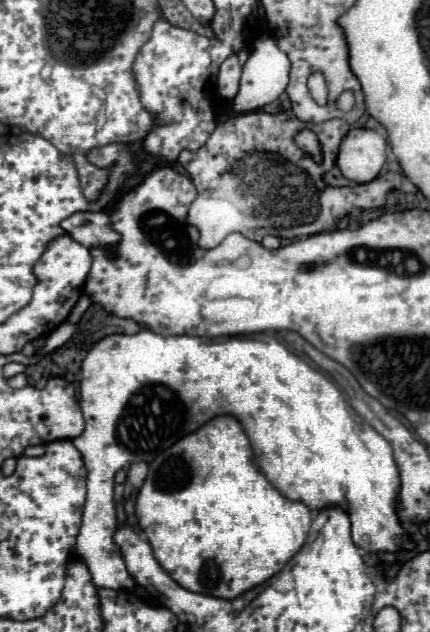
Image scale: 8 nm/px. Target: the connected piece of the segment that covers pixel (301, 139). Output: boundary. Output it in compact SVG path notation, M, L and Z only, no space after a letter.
M305 129L305 131L301 131L301 133L297 135L295 141L297 141L297 145L299 145L301 149L305 149L315 161L321 159L321 145L319 145L315 133L311 133L309 129Z

